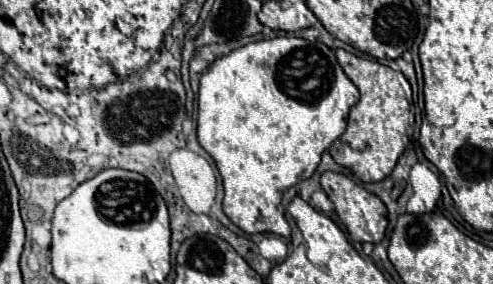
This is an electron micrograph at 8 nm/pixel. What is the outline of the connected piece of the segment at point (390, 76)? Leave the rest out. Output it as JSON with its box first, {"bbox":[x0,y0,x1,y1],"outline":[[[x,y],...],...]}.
{"bbox":[329,49,415,183],"outline":[[[337,49],[337,61],[359,89],[361,99],[351,107],[347,129],[329,147],[329,153],[339,165],[356,175],[361,183],[383,181],[391,175],[399,155],[410,143],[408,127],[415,123],[411,85],[401,72],[385,67],[379,61],[357,57],[345,49]]]}

